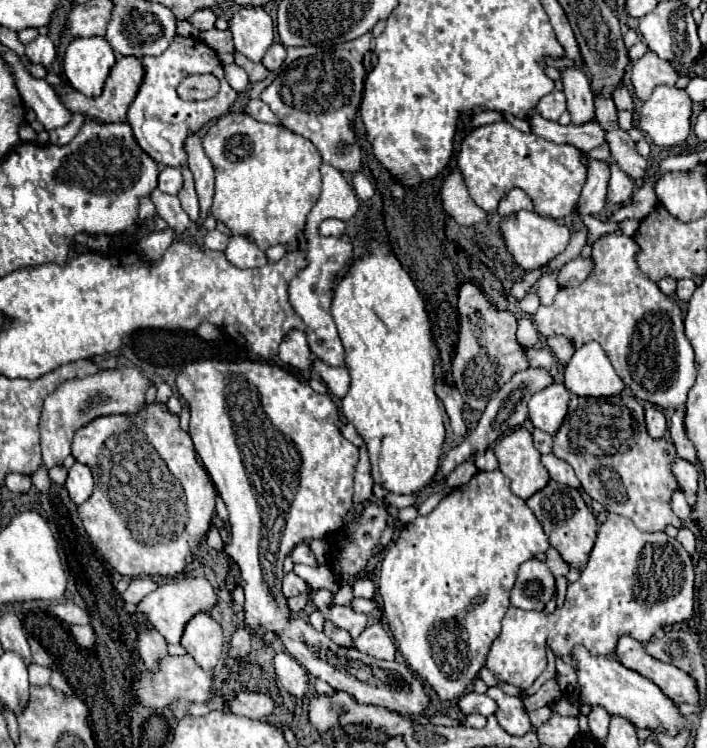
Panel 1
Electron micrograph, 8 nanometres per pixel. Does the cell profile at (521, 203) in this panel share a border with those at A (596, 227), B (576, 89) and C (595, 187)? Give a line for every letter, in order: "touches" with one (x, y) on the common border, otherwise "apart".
A: apart
B: apart
C: apart

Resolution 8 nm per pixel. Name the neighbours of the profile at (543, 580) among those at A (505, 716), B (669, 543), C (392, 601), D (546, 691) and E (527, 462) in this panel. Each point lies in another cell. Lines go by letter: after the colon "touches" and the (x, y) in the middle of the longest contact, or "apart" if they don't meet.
A: apart
B: touches (525, 609)
C: touches (516, 577)
D: apart
E: apart

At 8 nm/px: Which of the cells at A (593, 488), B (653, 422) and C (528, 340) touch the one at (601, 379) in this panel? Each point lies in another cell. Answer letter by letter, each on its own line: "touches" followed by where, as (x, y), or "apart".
A: touches (596, 397)
B: apart
C: apart

